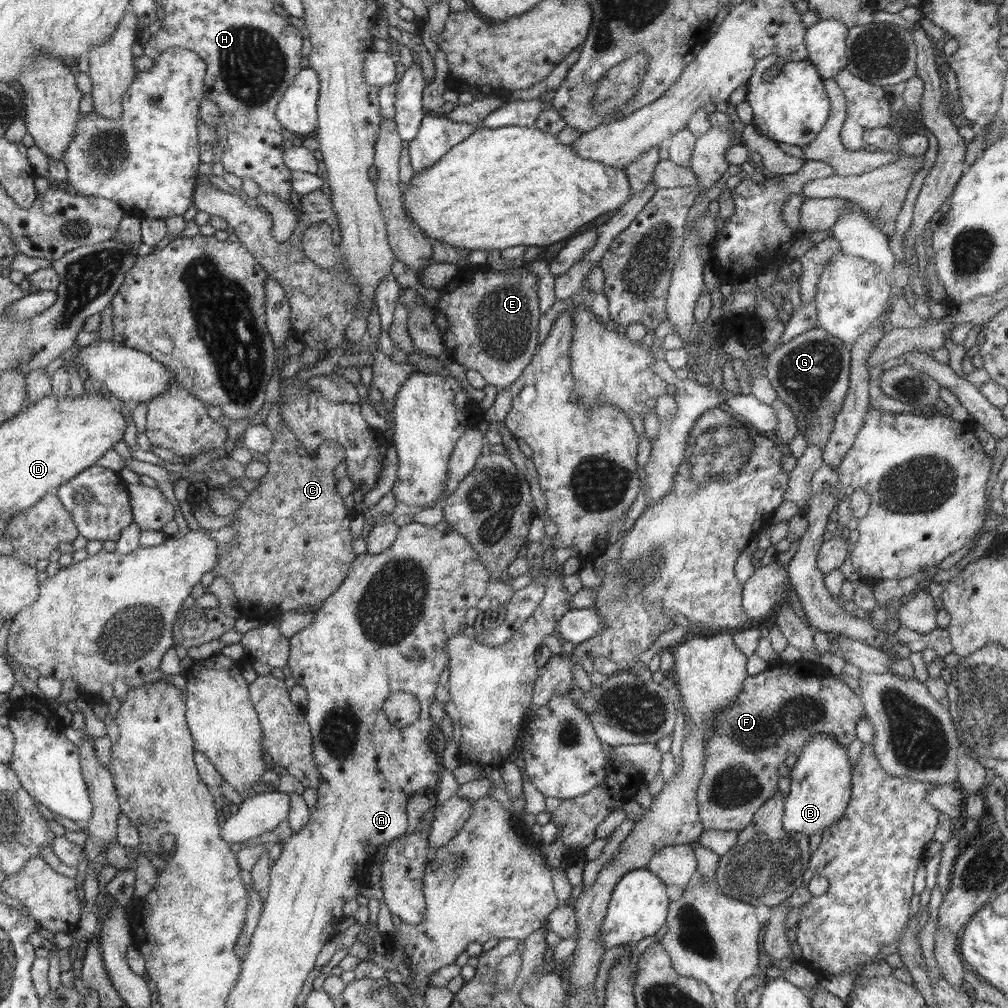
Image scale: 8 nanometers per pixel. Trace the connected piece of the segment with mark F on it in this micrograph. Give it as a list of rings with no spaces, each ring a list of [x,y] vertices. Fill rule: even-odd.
[[[791,662],[781,668],[749,675],[740,695],[722,709],[713,720],[711,734],[705,740],[706,763],[698,788],[700,821],[705,829],[742,831],[751,825],[755,812],[778,790],[778,766],[790,754],[798,756],[805,744],[817,734],[831,734],[847,750],[856,737],[856,724],[864,714],[863,700],[850,688],[832,676],[799,676]]]

